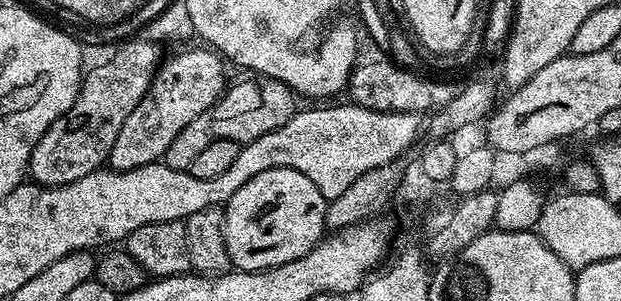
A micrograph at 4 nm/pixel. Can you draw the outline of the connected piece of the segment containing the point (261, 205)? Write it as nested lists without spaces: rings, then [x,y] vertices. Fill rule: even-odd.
[[[268,168],[268,172],[260,172],[260,176],[252,176],[248,184],[243,184],[224,204],[224,240],[228,248],[231,263],[239,270],[267,270],[280,264],[288,264],[292,260],[300,260],[310,249],[324,237],[326,227],[326,207],[328,200],[304,176],[304,172],[292,168]]]

